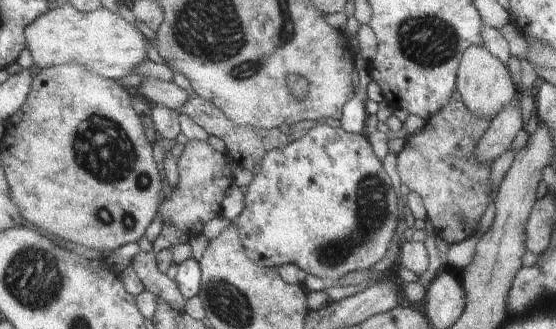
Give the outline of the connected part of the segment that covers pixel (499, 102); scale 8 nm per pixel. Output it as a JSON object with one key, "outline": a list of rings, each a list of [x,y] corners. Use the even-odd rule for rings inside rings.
{"outline":[[[470,45],[462,53],[455,74],[455,88],[461,101],[472,115],[492,120],[498,111],[506,107],[513,97],[517,97],[517,87],[510,81],[507,67],[490,54],[484,47]]]}

